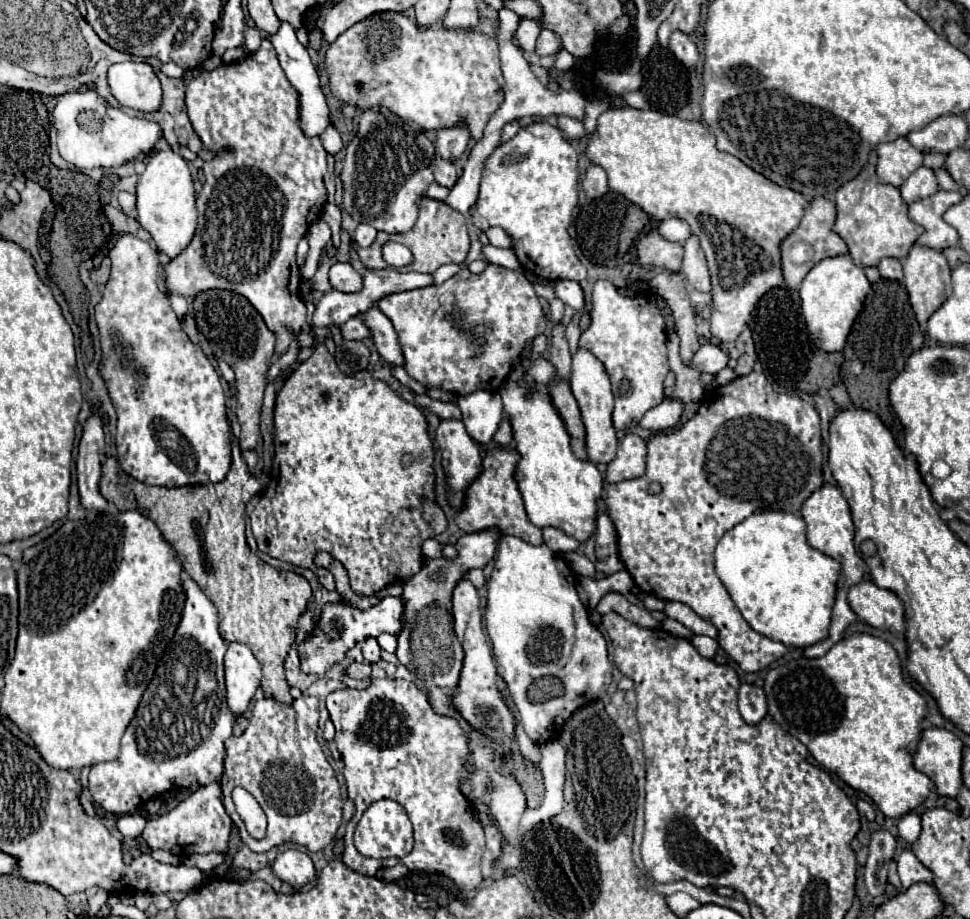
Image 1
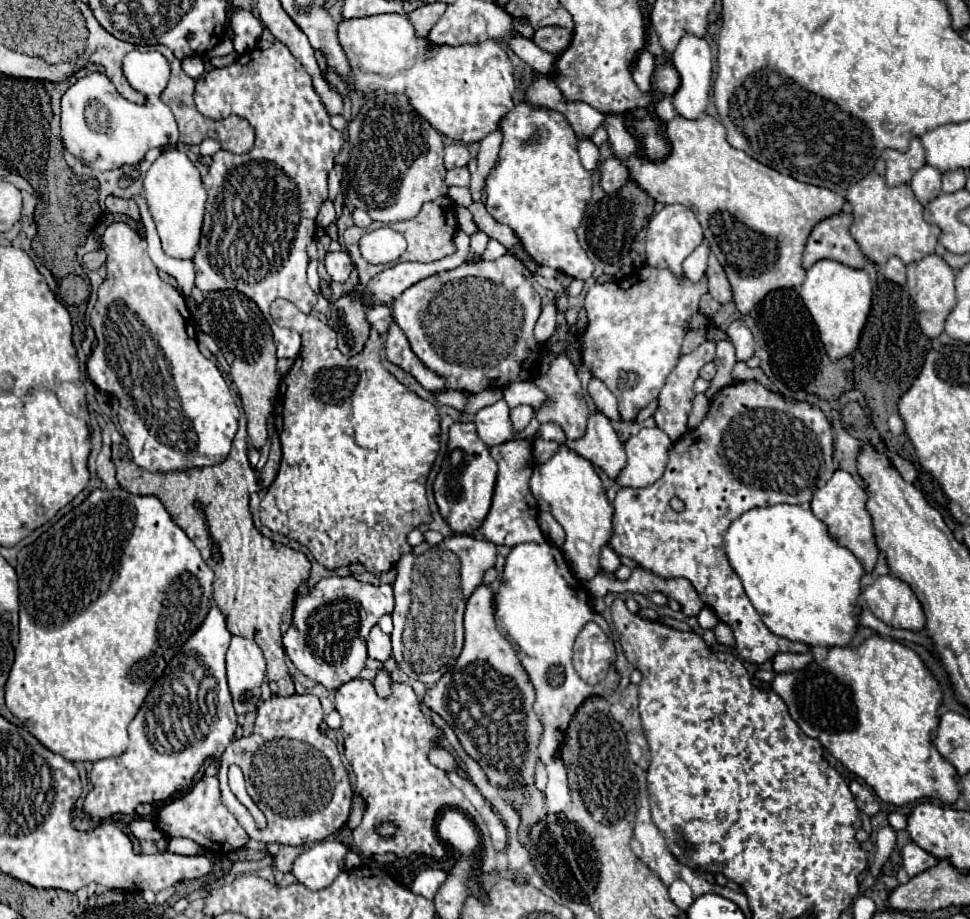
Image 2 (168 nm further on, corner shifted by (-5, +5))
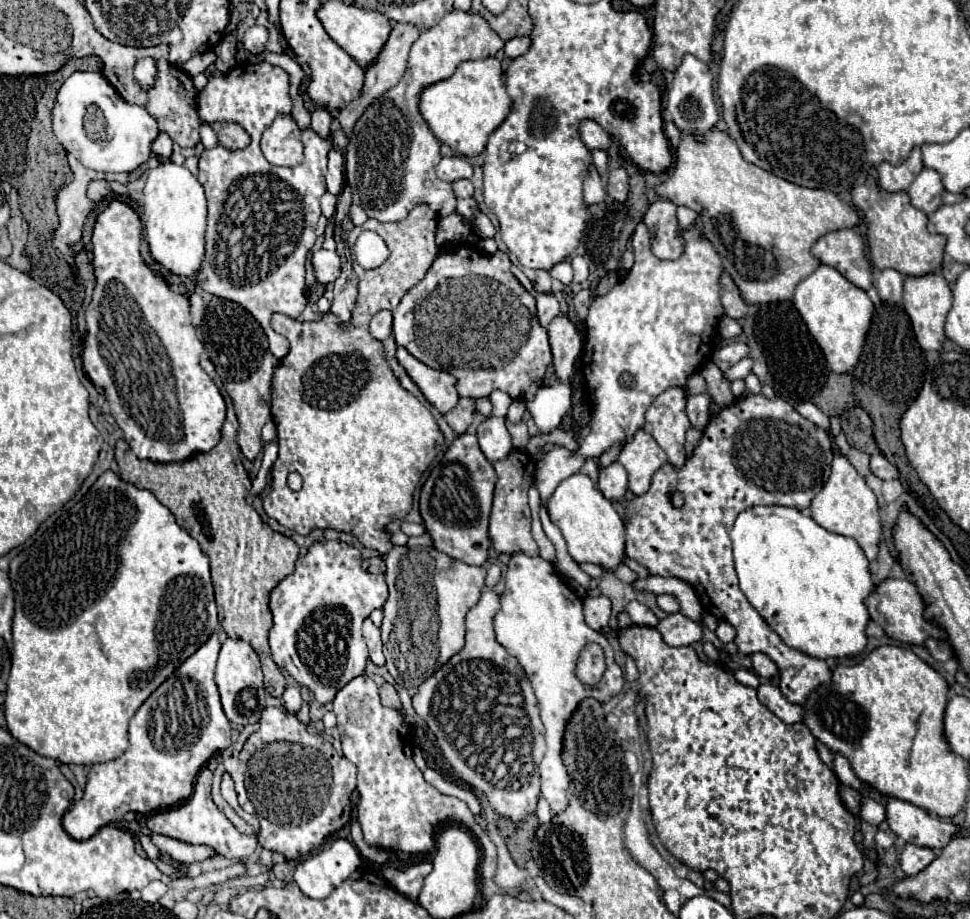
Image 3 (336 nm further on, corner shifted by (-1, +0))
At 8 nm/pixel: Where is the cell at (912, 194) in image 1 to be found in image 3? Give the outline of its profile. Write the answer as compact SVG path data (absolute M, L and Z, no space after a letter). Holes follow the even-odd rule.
M923 168L921 174L917 174L917 178L913 180L907 194L915 208L923 210L925 214L933 214L941 206L943 192L945 188L941 184L941 176L931 168Z

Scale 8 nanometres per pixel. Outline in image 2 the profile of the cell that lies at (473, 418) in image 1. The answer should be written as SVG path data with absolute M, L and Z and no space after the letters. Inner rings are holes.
M499 399L497 403L483 407L475 415L475 425L477 425L479 437L487 447L507 443L515 437L515 431L509 419L509 405L505 403L505 399Z

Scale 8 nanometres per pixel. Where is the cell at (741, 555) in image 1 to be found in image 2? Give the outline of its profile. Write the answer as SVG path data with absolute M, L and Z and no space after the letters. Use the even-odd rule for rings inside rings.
M785 503L749 509L727 529L725 551L731 567L743 581L747 597L771 633L789 641L807 643L809 647L845 647L853 639L861 615L859 595L865 567L847 547L837 543L827 525L819 521L811 509Z

